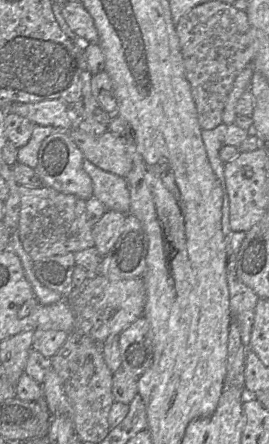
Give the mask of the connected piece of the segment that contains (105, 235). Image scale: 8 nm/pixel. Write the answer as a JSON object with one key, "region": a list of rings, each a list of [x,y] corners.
{"region":[[[107,210],[92,227],[94,247],[100,256],[105,256],[118,240],[123,231],[126,214]]]}

